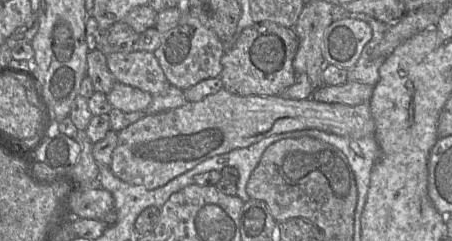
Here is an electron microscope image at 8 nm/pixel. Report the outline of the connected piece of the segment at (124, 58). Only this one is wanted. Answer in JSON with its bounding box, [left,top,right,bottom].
[106,50,171,95]

